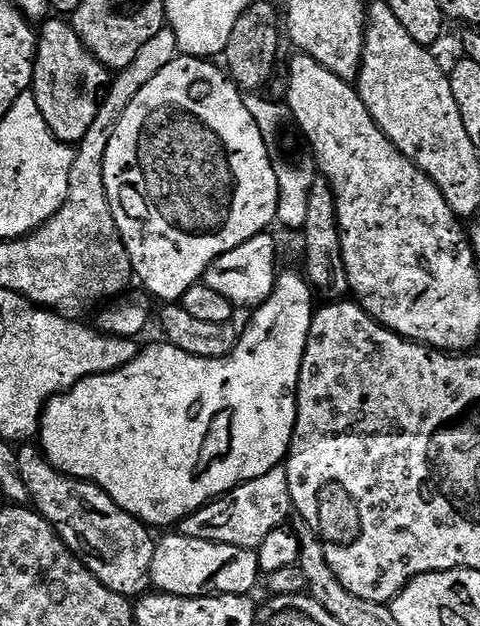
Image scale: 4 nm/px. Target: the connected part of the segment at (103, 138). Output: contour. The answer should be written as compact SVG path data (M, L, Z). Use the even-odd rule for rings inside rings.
M164 27L153 39L143 45L143 48L133 63L122 68L116 75L117 79L112 80L108 91L106 92L105 101L100 102L97 117L91 123L89 130L86 131L85 137L78 144L76 158L80 161L104 161L108 151L108 145L113 139L115 126L119 123L124 115L125 109L128 108L129 102L133 101L137 93L141 91L163 69L166 65L178 58L180 52L179 39L176 36L174 28Z

